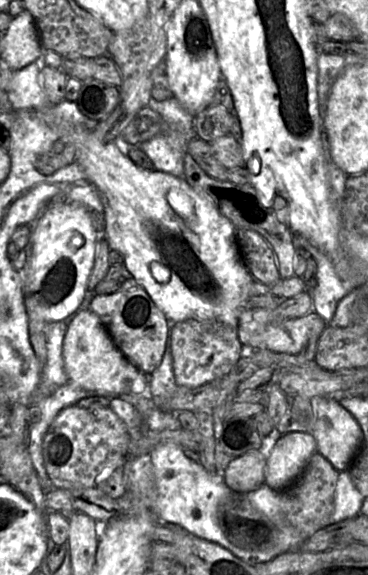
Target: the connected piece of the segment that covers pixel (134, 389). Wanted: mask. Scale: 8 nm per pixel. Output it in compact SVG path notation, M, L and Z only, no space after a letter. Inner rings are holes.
M91 308L77 312L70 319L63 342L63 359L69 381L87 391L102 396L145 395L148 391L148 375L123 355Z

